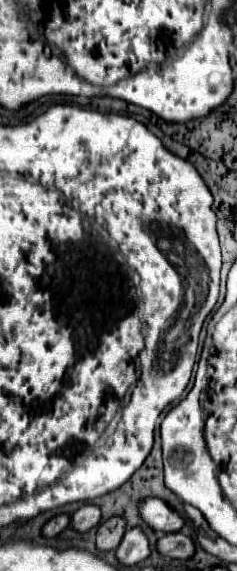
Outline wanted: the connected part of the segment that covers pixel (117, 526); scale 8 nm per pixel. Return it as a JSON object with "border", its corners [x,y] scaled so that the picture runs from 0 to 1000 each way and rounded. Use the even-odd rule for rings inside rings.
{"border":[[[477,904],[477,907],[443,911],[409,932],[409,960],[426,967],[494,960],[527,928],[536,928],[536,911],[519,904]]]}

